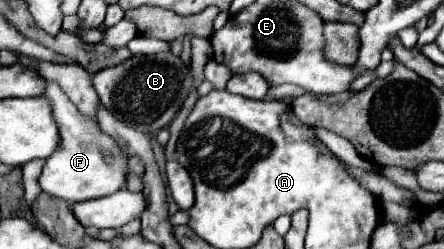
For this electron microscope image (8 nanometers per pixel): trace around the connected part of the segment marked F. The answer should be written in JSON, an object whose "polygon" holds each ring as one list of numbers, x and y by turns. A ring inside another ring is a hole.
{"polygon":[[48,81,48,91,44,95,48,99,52,99,52,103,54,103,54,119,60,129,62,147,46,159,44,171,40,175,42,191,46,191,54,197,60,197,64,201,78,203,78,201,106,197,106,195,112,195,112,193,124,189,126,177,128,177,128,155,118,147,118,143,108,133,104,133,96,125,94,119,88,119,86,115,82,115,68,101,64,91,60,91,60,87,56,87,56,83],[104,151,108,151,114,157,114,163,106,163]]}

